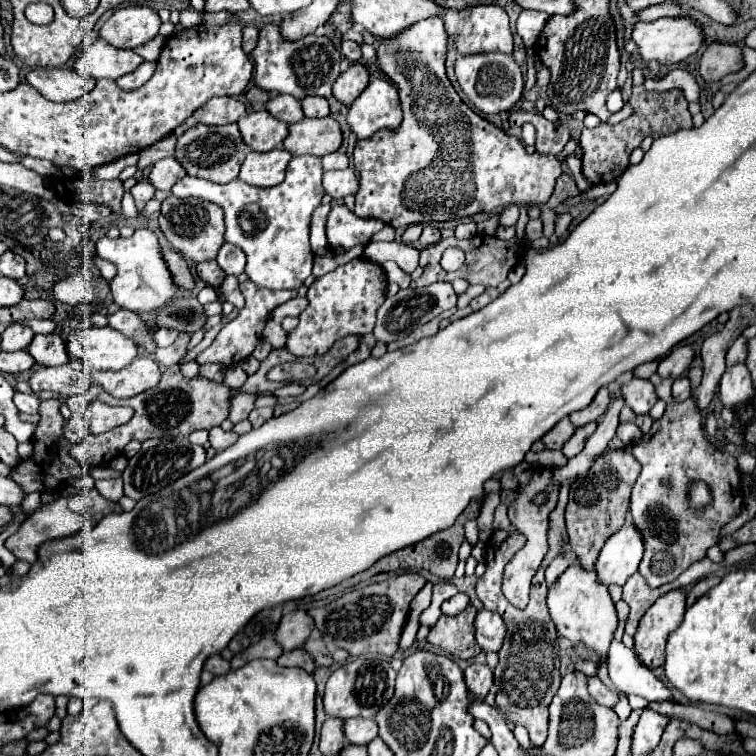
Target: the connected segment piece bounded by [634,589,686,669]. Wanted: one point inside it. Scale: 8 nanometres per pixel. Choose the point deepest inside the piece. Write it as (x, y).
(666, 614)

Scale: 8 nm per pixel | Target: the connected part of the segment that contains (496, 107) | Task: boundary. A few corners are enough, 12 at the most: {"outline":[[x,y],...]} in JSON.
{"outline":[[460,55],[456,77],[484,115],[510,111],[524,89],[512,55]]}

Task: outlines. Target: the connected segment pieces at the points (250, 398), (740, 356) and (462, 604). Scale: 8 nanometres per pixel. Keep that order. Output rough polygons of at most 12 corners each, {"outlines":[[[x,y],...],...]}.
{"outlines":[[[259,395],[232,397],[230,421],[238,423],[250,415]],[[740,335],[728,349],[728,365],[746,359],[748,339]],[[456,593],[442,603],[444,615],[458,615],[470,601],[466,593]]]}

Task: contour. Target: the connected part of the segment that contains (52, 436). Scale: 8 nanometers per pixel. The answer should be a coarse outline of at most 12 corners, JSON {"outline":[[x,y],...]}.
{"outline":[[60,401],[40,403],[34,451],[8,475],[22,491],[82,477],[62,435]]}

